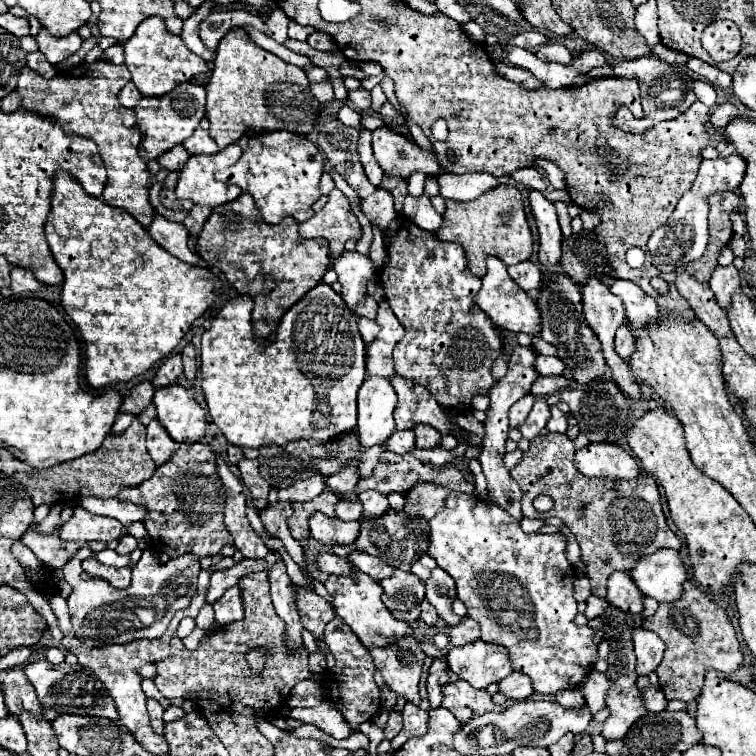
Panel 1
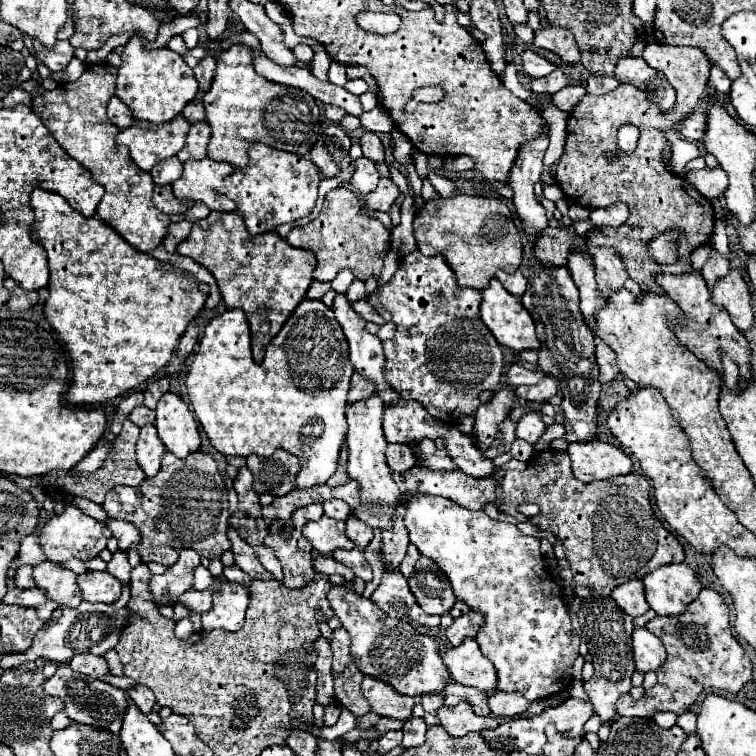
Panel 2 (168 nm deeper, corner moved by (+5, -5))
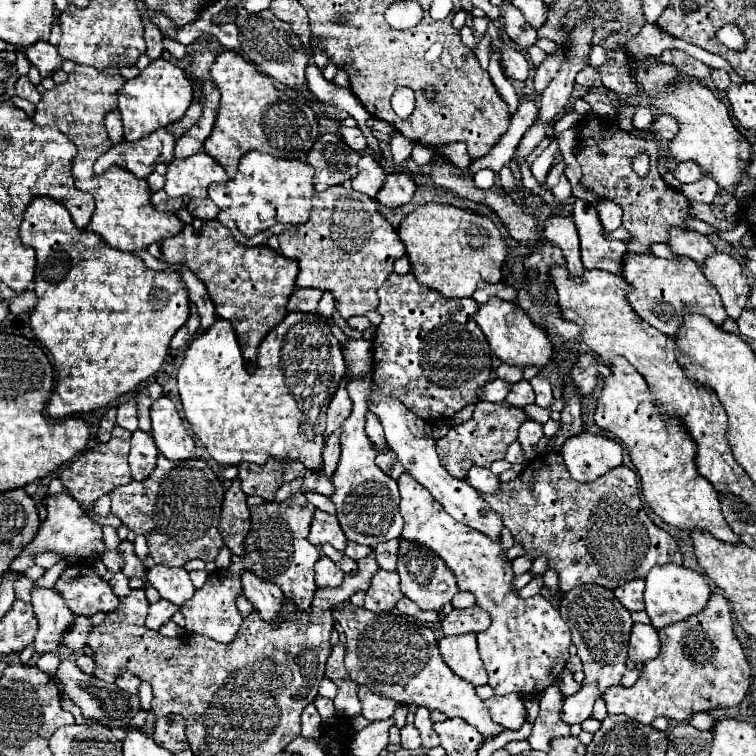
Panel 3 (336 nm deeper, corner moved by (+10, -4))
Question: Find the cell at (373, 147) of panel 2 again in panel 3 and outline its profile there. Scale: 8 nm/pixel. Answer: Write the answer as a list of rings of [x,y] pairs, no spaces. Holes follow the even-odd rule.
[[[340,126],[340,134],[342,134],[344,142],[346,142],[352,150],[356,150],[356,152],[366,150],[368,142],[366,142],[366,136],[362,134],[362,130],[360,130],[358,126],[356,126],[356,128],[346,128],[346,126]]]

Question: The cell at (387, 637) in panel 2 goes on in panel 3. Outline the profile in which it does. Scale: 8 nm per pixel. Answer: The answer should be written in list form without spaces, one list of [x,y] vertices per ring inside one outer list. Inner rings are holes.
[[[332,608],[334,620],[344,628],[346,634],[346,670],[358,684],[368,686],[374,694],[396,700],[398,704],[416,704],[430,710],[440,710],[448,718],[462,718],[476,726],[482,736],[496,736],[504,728],[494,724],[484,702],[478,698],[470,682],[458,678],[440,658],[436,636],[430,628],[404,620],[398,612],[374,614],[366,608],[352,612]]]

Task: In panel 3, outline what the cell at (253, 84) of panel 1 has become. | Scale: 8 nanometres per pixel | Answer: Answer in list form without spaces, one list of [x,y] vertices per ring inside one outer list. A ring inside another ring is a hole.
[[[226,50],[218,54],[214,66],[210,68],[210,76],[220,90],[220,108],[214,130],[204,142],[204,152],[212,156],[230,178],[236,174],[238,160],[250,150],[280,158],[306,158],[308,150],[318,138],[318,120],[308,102],[290,98],[238,52]]]

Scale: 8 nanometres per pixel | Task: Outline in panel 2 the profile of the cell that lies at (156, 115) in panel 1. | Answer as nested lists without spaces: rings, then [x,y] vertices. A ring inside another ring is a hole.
[[[177,115],[159,127],[147,127],[147,123],[135,123],[127,131],[117,135],[117,145],[129,147],[129,155],[143,171],[151,171],[159,161],[173,157],[185,145],[189,123]]]

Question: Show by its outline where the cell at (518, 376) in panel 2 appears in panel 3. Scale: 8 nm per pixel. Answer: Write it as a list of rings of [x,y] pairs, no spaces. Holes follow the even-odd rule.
[[[496,378],[492,382],[488,382],[484,388],[482,388],[482,394],[480,394],[480,400],[486,400],[486,402],[504,402],[506,394],[510,392],[512,384],[508,382],[502,382],[502,378]]]

